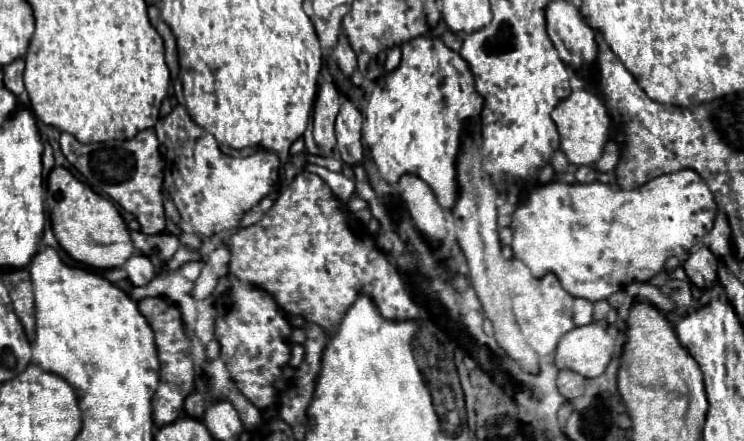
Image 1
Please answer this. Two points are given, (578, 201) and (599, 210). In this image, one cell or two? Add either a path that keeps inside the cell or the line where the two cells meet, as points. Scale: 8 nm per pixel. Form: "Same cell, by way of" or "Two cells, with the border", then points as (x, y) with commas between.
Same cell, by way of (588, 207)

